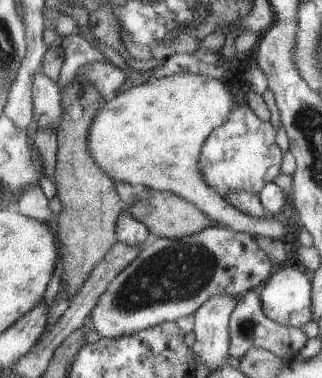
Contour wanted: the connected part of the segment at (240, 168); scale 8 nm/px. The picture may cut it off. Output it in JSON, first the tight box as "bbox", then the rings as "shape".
{"bbox":[200,96,285,198],"shape":[[[242,96],[228,123],[222,125],[222,128],[218,127],[204,145],[200,161],[204,179],[214,185],[224,198],[228,193],[232,193],[232,189],[262,194],[282,173],[285,152],[278,145],[278,130],[272,121],[264,121],[262,117],[259,120],[258,113]]]}

